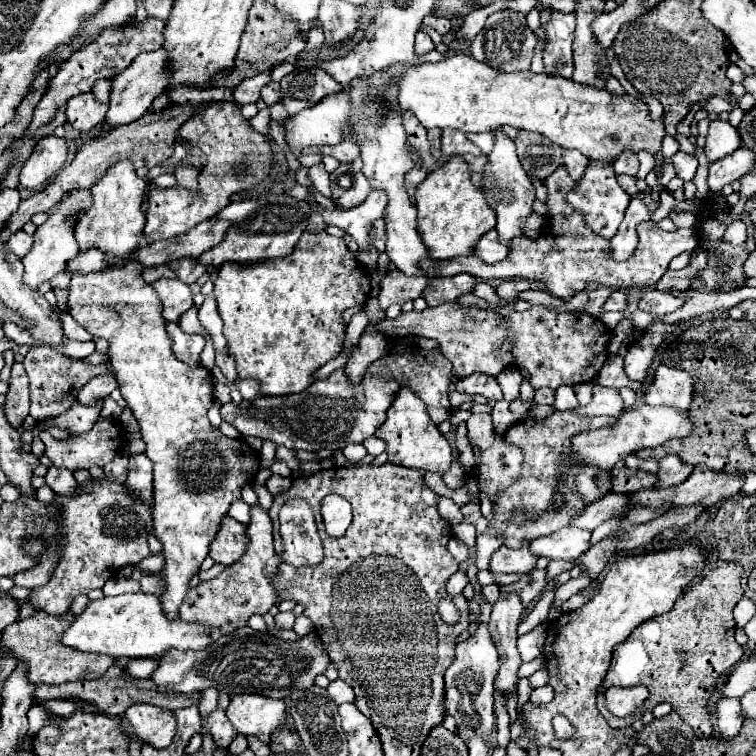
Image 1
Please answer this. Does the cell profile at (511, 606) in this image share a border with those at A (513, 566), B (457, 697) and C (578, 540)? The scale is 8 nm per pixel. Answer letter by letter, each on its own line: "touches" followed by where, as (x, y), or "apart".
A: apart
B: touches (494, 645)
C: apart

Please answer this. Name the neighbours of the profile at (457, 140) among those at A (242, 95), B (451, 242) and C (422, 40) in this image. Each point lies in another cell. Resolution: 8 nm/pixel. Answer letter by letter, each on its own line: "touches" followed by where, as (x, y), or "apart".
A: apart
B: touches (454, 154)
C: apart

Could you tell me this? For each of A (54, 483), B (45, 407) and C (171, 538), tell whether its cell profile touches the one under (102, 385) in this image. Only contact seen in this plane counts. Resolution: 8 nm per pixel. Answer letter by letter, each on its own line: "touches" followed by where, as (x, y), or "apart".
A: apart
B: touches (89, 381)
C: touches (115, 377)

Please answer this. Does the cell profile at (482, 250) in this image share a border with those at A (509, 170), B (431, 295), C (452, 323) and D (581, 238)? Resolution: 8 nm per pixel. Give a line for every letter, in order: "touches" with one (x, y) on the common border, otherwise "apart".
A: touches (499, 237)
B: apart
C: apart
D: touches (494, 262)

